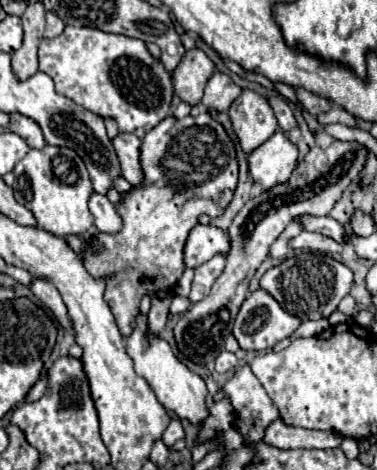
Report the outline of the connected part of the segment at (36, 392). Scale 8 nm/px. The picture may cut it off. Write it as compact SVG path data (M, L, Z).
M42 375L42 377L40 377L40 381L30 389L30 393L28 393L26 401L38 401L38 399L46 393L46 389L48 389L48 377L46 377L46 375Z

